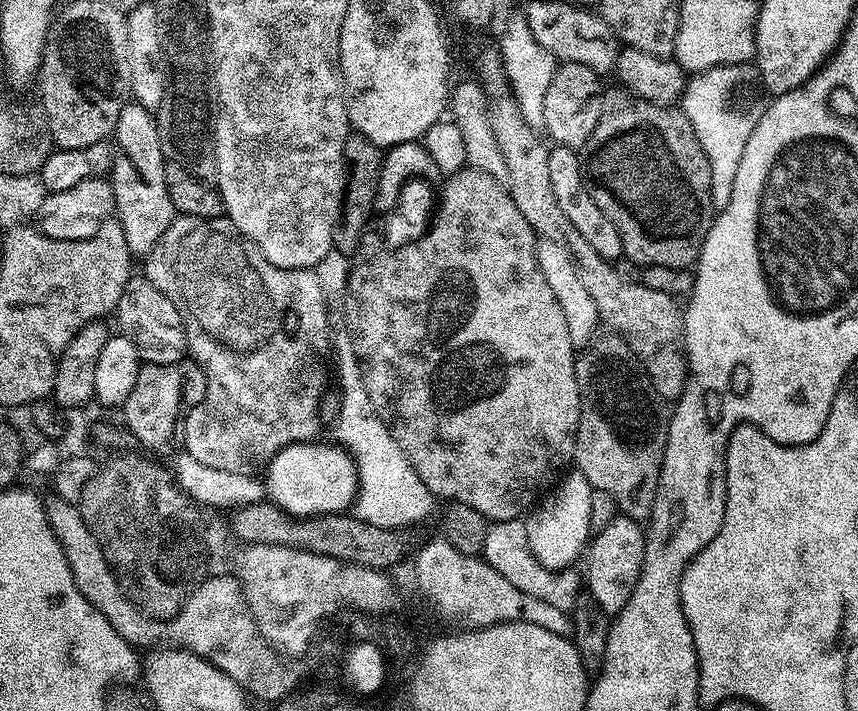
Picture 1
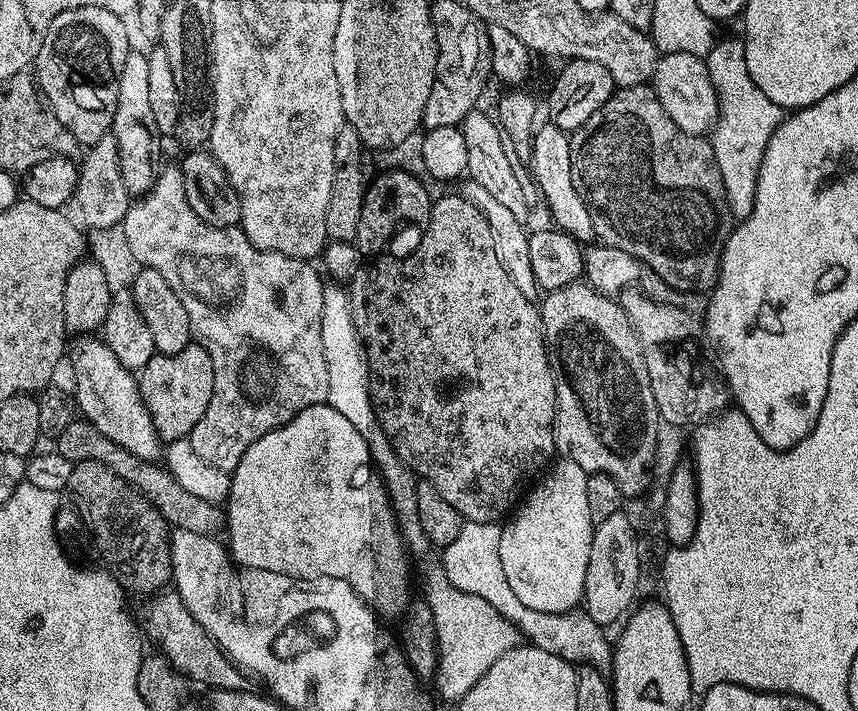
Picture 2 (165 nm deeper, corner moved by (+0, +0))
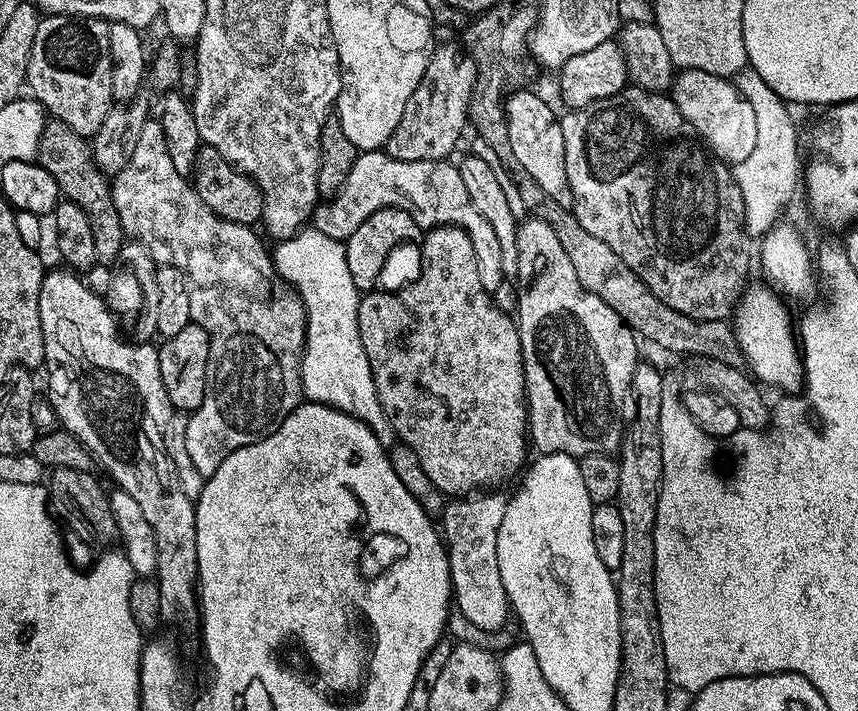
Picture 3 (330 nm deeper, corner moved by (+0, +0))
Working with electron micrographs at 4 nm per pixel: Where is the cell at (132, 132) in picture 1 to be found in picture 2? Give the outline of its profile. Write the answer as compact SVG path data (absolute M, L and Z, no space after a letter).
M129 51L122 74L118 74L118 106L110 135L118 146L118 166L122 168L122 182L126 184L129 197L139 198L154 186L158 163L156 164L156 139L154 113L150 107L148 57L136 51Z

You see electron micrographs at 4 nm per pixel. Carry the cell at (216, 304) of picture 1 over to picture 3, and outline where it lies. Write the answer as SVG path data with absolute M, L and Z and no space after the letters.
M150 118L144 123L134 155L121 172L111 177L110 183L125 233L146 246L157 265L174 266L184 272L190 285L192 323L202 326L210 338L206 394L202 406L187 417L186 426L186 454L190 454L198 474L210 477L234 450L269 436L302 403L300 358L304 354L304 335L308 329L304 303L296 289L277 274L272 252L264 249L257 229L214 214L214 210L198 198L189 177L178 174L170 159L170 150L166 150L166 134L162 134L159 119Z

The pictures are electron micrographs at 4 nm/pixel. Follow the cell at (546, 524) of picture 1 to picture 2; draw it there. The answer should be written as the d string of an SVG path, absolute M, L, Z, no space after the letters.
M560 459L547 469L548 477L523 497L522 503L501 527L499 553L510 589L515 591L522 606L536 611L575 609L584 599L586 566L590 562L594 525L590 506L586 506L589 473L584 472L578 462Z

